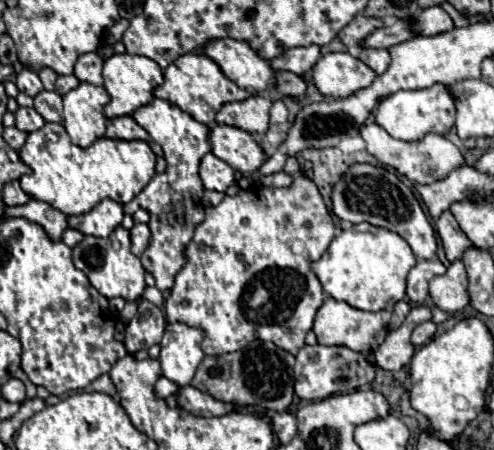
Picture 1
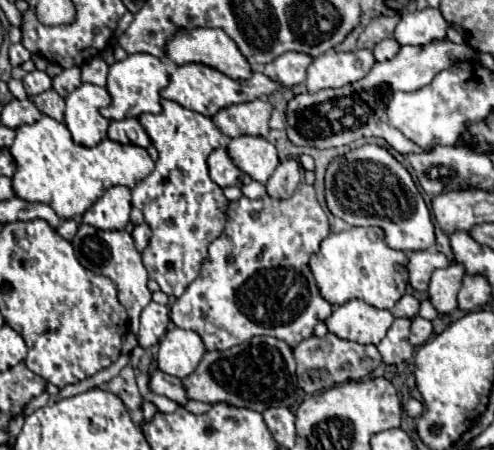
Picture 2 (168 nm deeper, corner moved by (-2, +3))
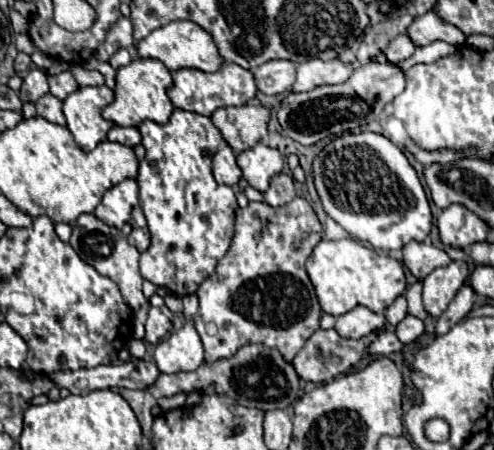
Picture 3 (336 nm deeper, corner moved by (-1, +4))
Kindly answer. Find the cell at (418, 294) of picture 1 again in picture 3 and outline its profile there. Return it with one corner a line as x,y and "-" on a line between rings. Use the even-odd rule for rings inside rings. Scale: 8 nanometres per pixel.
415,242
403,246
403,264
413,272
417,280
423,280
429,272
433,272
439,266
447,266
451,258
441,250
435,248
429,242

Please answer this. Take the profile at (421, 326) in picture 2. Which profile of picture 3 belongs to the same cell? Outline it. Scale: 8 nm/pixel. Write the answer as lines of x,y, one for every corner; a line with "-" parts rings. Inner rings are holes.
405,316
397,326
395,326
395,334
403,344
411,344
415,338
419,338
423,334
423,322
415,316

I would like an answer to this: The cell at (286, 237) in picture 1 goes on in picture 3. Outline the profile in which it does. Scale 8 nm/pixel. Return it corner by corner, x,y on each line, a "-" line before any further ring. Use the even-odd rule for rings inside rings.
295,198
291,204
285,204
281,208
271,208
265,202
249,202
247,208
241,208
237,212
235,236
227,256
223,256
223,260
217,264
215,274
209,276
197,290
199,312
195,316
195,330
199,332
199,338
203,342
207,364
233,356
245,344
263,344
277,348
287,362
293,362
295,354
303,348
307,338
319,328
321,306
305,272
305,262
319,240
319,218
311,204
303,198

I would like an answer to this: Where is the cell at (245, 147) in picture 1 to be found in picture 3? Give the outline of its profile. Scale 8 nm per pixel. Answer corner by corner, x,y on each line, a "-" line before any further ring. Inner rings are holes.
257,144
249,150
243,150
237,156
237,164
243,170
243,178
259,192
267,192
269,182
283,170
283,156
279,150
265,144

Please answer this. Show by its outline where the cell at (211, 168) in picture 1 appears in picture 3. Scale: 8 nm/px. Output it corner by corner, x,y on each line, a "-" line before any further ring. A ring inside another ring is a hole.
227,142
221,144
219,152
213,156
213,176
217,184
235,186
241,178
241,168
235,162
235,154

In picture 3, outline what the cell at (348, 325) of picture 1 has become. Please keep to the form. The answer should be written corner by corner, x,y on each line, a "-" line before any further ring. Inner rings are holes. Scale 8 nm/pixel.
357,306
337,318
335,330
343,338
363,338
385,326
385,316
371,312
369,308

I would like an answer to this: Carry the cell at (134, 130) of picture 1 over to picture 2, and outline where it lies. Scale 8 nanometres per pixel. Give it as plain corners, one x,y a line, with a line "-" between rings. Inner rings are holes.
138,119
110,121
108,137
118,143
134,143
140,147
150,147
150,137
144,131
144,127
138,123

